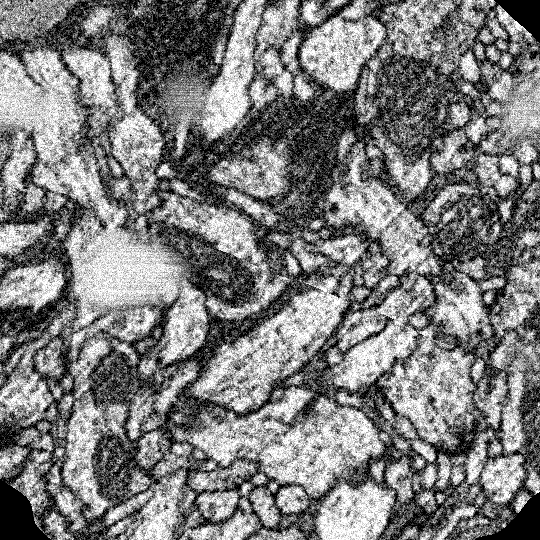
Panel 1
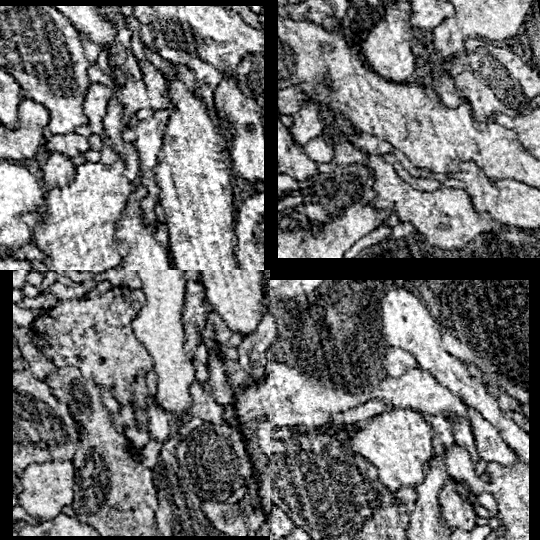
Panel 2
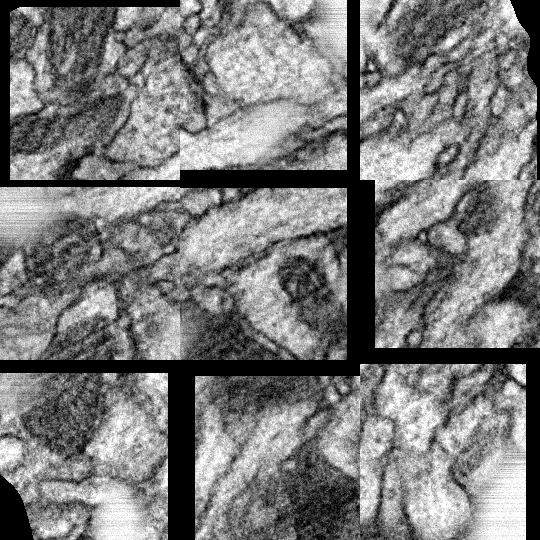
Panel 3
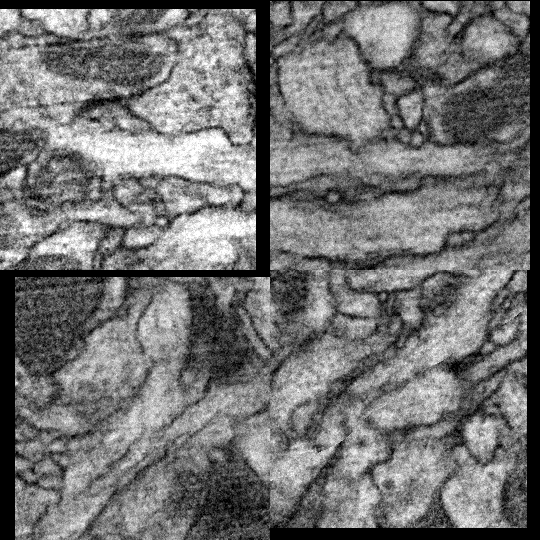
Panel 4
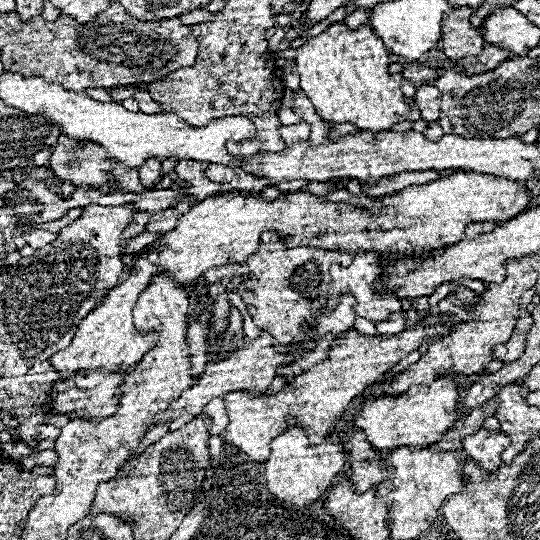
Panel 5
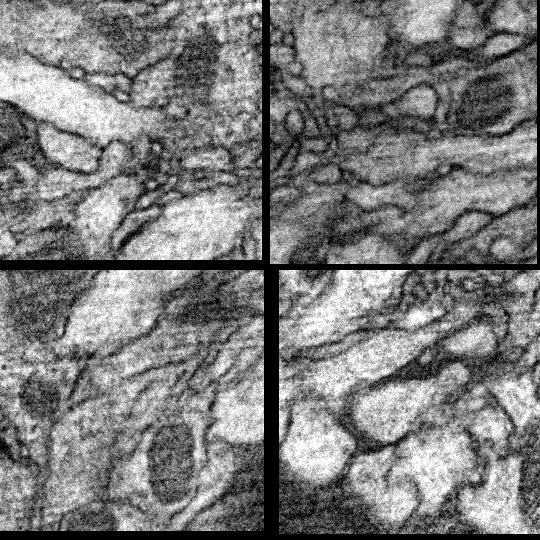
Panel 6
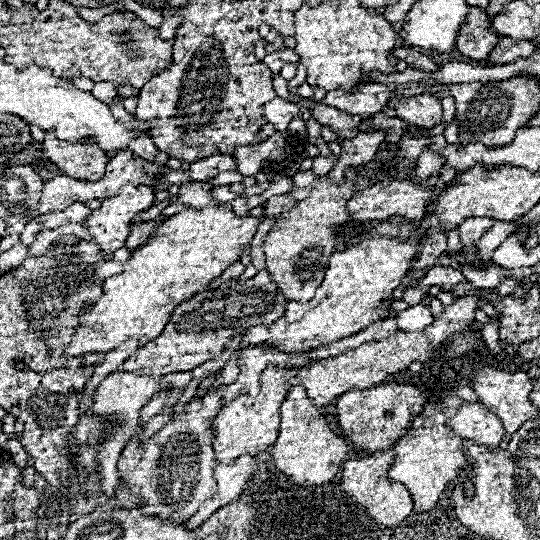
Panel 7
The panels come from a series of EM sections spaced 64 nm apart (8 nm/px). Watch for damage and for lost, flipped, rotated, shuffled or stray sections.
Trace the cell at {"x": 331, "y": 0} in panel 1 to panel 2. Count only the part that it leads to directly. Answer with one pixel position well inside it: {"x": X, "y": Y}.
{"x": 458, "y": 512}

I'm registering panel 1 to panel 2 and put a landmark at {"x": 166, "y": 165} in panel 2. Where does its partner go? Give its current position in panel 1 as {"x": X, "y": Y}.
{"x": 235, "y": 414}

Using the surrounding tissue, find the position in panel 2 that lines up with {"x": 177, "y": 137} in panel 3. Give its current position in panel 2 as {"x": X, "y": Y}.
{"x": 125, "y": 337}

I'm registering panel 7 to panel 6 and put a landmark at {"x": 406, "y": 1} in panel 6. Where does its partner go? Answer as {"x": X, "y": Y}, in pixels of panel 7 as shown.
{"x": 409, "y": 8}

